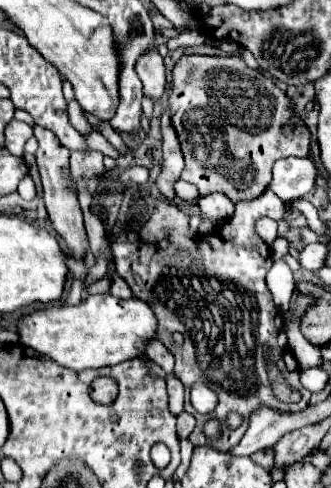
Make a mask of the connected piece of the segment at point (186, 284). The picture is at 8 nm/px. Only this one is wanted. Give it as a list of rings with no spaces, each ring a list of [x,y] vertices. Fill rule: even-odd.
[[[269,189],[257,199],[239,201],[239,205],[235,205],[235,213],[223,225],[215,227],[211,233],[199,235],[199,259],[189,251],[177,251],[173,245],[167,249],[145,241],[123,241],[113,245],[117,273],[127,281],[137,299],[143,299],[151,305],[159,319],[159,341],[163,327],[163,345],[175,357],[173,373],[185,387],[185,411],[197,419],[197,425],[189,435],[193,445],[209,443],[217,451],[226,453],[242,439],[249,415],[255,413],[255,409],[269,407],[277,409],[279,413],[299,413],[309,403],[311,393],[299,383],[299,365],[283,333],[283,315],[275,307],[271,291],[265,283],[267,271],[273,265],[269,257],[269,245],[265,245],[255,231],[257,219],[281,219],[285,211],[285,203]],[[173,333],[181,333],[183,343],[175,343]],[[263,343],[271,345],[273,361],[285,379],[301,391],[301,401],[297,405],[287,405],[273,397],[263,359]],[[195,381],[203,381],[219,397],[217,409],[209,415],[199,415],[189,403],[189,389]],[[231,409],[245,417],[237,430],[228,429],[226,420],[223,423],[227,411]],[[209,419],[221,421],[219,439],[209,439],[203,433],[203,425]]]

